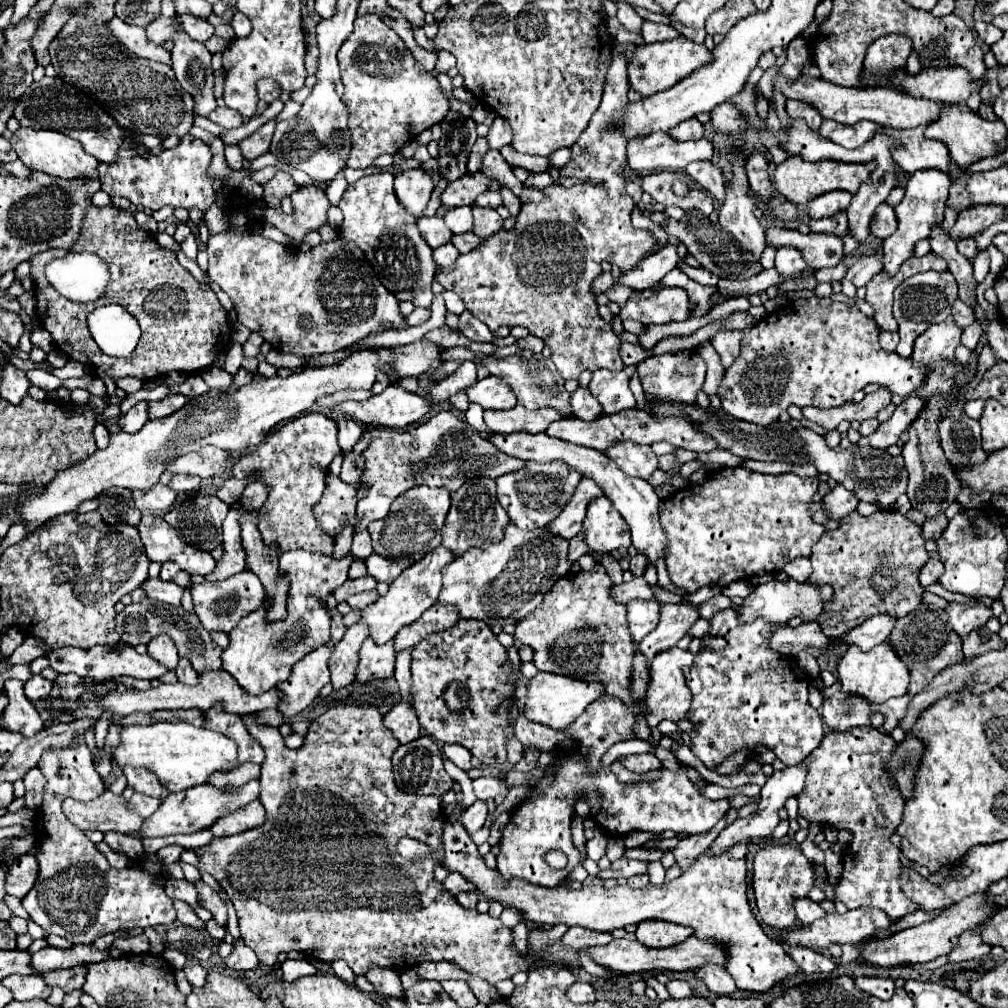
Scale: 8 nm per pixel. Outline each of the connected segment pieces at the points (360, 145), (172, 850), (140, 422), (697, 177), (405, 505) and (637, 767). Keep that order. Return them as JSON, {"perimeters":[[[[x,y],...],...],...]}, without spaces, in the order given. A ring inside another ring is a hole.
{"perimeters":[[[[373,14],[357,16],[355,30],[343,42],[337,58],[345,86],[341,100],[349,108],[353,136],[349,168],[367,168],[381,154],[397,154],[409,140],[417,138],[427,126],[441,122],[449,112],[447,94],[439,82],[411,56],[403,40]]],[[[165,846],[157,852],[157,856],[165,862],[165,864],[171,864],[171,862],[177,862],[179,860],[179,854],[183,852],[181,846]]],[[[137,402],[127,414],[121,416],[119,424],[125,432],[139,432],[149,422],[149,402]]],[[[691,162],[685,172],[691,180],[701,184],[719,204],[723,204],[723,196],[727,192],[723,186],[723,176],[721,176],[721,172],[717,172],[717,168],[719,166],[713,162]]],[[[417,486],[415,490],[407,490],[401,494],[387,518],[371,522],[369,534],[373,540],[373,552],[383,558],[409,558],[415,562],[423,560],[423,554],[431,552],[441,544],[441,530],[445,526],[445,516],[449,512],[449,492],[447,490],[431,490],[427,486]]],[[[651,752],[649,754],[635,754],[635,756],[621,758],[621,764],[629,772],[637,772],[637,774],[645,774],[645,772],[661,768],[661,760],[655,754],[651,754]]]]}

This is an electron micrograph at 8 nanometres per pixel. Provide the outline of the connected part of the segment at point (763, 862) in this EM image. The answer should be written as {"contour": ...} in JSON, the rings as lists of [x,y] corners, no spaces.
{"contour":[[[769,844],[759,848],[753,858],[753,890],[757,900],[757,910],[761,920],[777,930],[791,930],[795,926],[795,910],[793,902],[799,898],[807,898],[807,894],[815,888],[817,874],[813,864],[803,854],[797,844]]]}

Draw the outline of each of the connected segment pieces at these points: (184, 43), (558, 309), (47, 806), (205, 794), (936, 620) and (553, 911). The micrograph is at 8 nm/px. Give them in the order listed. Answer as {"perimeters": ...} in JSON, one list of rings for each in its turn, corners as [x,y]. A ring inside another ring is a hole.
{"perimeters":[[[[177,16],[173,24],[173,50],[171,50],[171,68],[177,76],[177,82],[183,90],[195,96],[195,114],[207,116],[217,108],[213,98],[213,68],[211,68],[211,52],[205,44],[195,42],[183,30],[181,18]]],[[[623,52],[613,54],[611,66],[605,76],[605,92],[601,106],[593,114],[589,126],[579,136],[579,140],[571,146],[571,160],[561,170],[567,178],[579,178],[581,184],[575,184],[571,188],[565,186],[549,186],[545,190],[527,190],[517,178],[513,176],[511,166],[505,162],[499,150],[489,150],[483,158],[483,174],[487,174],[493,180],[499,180],[503,186],[515,192],[515,196],[521,200],[521,212],[515,220],[515,226],[511,232],[497,232],[491,238],[483,240],[479,248],[471,250],[469,254],[463,254],[457,258],[457,264],[447,270],[441,268],[441,274],[437,280],[443,288],[455,290],[467,310],[473,312],[475,318],[479,318],[483,324],[489,326],[491,332],[495,332],[501,326],[525,326],[529,334],[541,338],[551,348],[551,360],[555,362],[559,374],[567,378],[579,378],[583,370],[623,370],[625,364],[619,354],[621,340],[615,336],[609,322],[605,322],[597,312],[595,294],[591,292],[593,280],[601,274],[601,262],[607,260],[619,270],[627,270],[627,266],[635,266],[643,254],[659,248],[657,238],[649,230],[639,230],[631,224],[631,208],[635,202],[625,192],[625,178],[623,168],[627,166],[627,140],[619,126],[613,126],[611,120],[621,114],[629,100],[627,100],[627,56]]],[[[79,740],[75,746],[59,752],[47,750],[37,768],[47,778],[47,784],[43,804],[35,816],[35,834],[39,840],[39,876],[35,886],[23,898],[23,908],[27,910],[29,918],[45,932],[63,936],[73,944],[91,944],[95,938],[121,928],[173,924],[173,898],[167,896],[163,886],[157,884],[157,874],[151,872],[143,862],[131,862],[121,870],[109,866],[107,858],[97,850],[97,846],[61,810],[65,798],[89,802],[105,792],[105,784],[95,772],[93,756],[85,740]]],[[[251,780],[245,786],[239,788],[215,788],[213,784],[207,786],[195,786],[187,792],[179,794],[167,794],[163,798],[163,806],[147,818],[147,826],[143,826],[141,836],[169,836],[169,834],[193,834],[203,828],[211,828],[219,818],[235,812],[241,806],[251,804],[259,798],[259,780]]],[[[921,604],[917,610],[907,614],[905,618],[899,618],[895,624],[895,630],[889,636],[889,642],[895,646],[903,662],[911,664],[911,686],[909,686],[911,696],[923,690],[923,686],[927,686],[927,682],[931,682],[931,678],[935,678],[939,670],[951,664],[957,664],[965,658],[961,650],[961,638],[951,630],[945,610],[933,604]]],[[[447,822],[443,828],[445,858],[443,866],[451,872],[459,872],[469,882],[473,882],[487,898],[499,900],[501,904],[511,904],[525,912],[527,922],[533,924],[567,924],[585,926],[599,932],[613,932],[615,928],[625,928],[627,924],[639,924],[643,920],[667,920],[695,930],[695,936],[701,940],[715,940],[723,944],[727,962],[725,968],[733,976],[737,988],[765,992],[783,978],[799,972],[797,964],[789,958],[785,948],[779,942],[773,942],[761,926],[755,922],[747,896],[745,896],[745,854],[747,842],[737,842],[723,854],[713,854],[709,848],[695,858],[695,862],[669,884],[645,888],[613,886],[605,888],[599,878],[589,876],[581,890],[573,888],[555,888],[543,890],[541,886],[531,886],[527,882],[503,882],[497,870],[485,866],[483,856],[477,852],[477,846],[469,838],[461,822]]]]}

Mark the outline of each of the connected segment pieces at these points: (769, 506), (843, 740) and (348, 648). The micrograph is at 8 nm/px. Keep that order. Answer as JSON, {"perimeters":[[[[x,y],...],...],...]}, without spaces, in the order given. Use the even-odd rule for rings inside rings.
{"perimeters":[[[[723,468],[707,474],[703,484],[689,484],[667,500],[661,500],[661,528],[669,540],[665,548],[665,562],[673,586],[687,594],[693,594],[703,586],[723,588],[733,580],[747,580],[747,576],[757,572],[781,572],[787,562],[799,556],[811,556],[813,546],[827,532],[827,528],[817,524],[809,514],[817,486],[819,478],[801,478],[793,472],[773,476],[753,472],[749,468]]],[[[859,726],[855,730],[849,730],[847,734],[835,734],[831,730],[825,732],[821,744],[811,754],[807,786],[797,800],[799,800],[799,814],[807,822],[819,822],[833,826],[837,830],[849,830],[853,836],[847,850],[843,850],[843,876],[835,888],[837,900],[841,900],[849,910],[861,906],[873,906],[891,914],[891,918],[903,918],[907,914],[917,912],[919,904],[907,898],[905,892],[901,890],[901,870],[903,870],[903,864],[899,860],[901,850],[891,842],[891,834],[901,822],[903,802],[905,802],[889,770],[885,768],[885,764],[895,754],[895,746],[897,742],[891,736],[881,734],[871,726]]],[[[359,620],[353,624],[347,634],[341,638],[341,642],[335,648],[335,654],[331,656],[331,684],[333,688],[347,686],[355,680],[355,672],[359,666],[359,650],[363,640],[369,636],[367,624]]]]}

